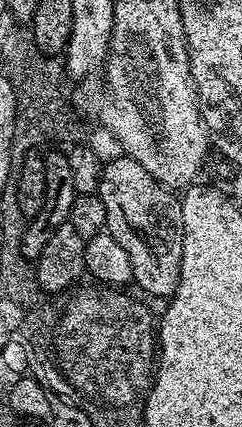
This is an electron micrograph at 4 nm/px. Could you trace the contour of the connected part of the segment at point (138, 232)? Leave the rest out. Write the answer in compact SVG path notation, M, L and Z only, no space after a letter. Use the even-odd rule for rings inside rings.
M118 157L119 159L111 159L102 164L99 172L99 195L101 201L105 205L105 217L107 218L106 230L115 238L121 245L121 249L125 249L129 253L129 265L135 268L135 275L138 275L141 289L144 296L151 297L156 295L157 298L166 300L168 297L174 295L177 285L179 284L179 274L181 273L181 241L183 240L183 222L181 221L181 202L178 198L175 199L168 188L162 187L154 177L145 171L143 166L140 165L135 159L128 159L126 157Z

